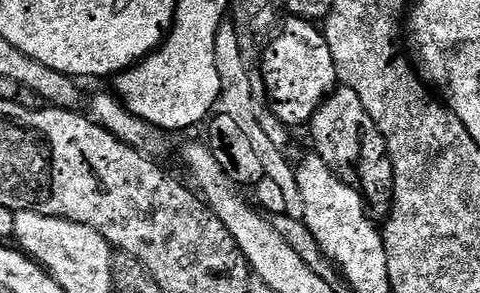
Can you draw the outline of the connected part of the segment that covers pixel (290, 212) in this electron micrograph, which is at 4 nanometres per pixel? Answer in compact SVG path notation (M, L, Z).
M225 22L221 30L217 30L217 75L221 78L218 107L222 115L233 118L233 122L237 122L237 126L241 126L241 130L245 130L245 134L253 142L253 147L261 158L261 166L265 166L265 176L273 178L274 184L281 189L285 197L286 216L302 220L305 214L305 202L301 198L301 186L297 186L295 181L296 165L287 161L288 153L284 149L273 146L273 141L267 137L265 130L261 130L261 125L257 122L257 114L253 114L253 89L249 87L249 70L241 54L243 43L234 23Z

